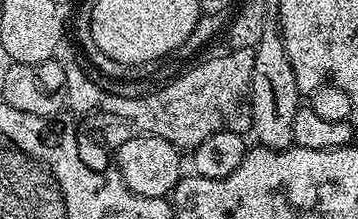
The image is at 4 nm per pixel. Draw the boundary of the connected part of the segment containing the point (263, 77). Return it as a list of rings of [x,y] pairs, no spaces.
[[[266,25],[263,37],[259,37],[259,45],[253,48],[255,53],[255,69],[251,85],[251,113],[253,114],[252,134],[257,135],[256,142],[272,151],[285,151],[294,146],[291,124],[295,121],[295,113],[299,106],[299,92],[295,73],[291,69],[291,61],[287,61],[287,49],[283,49],[283,37],[276,26]]]

